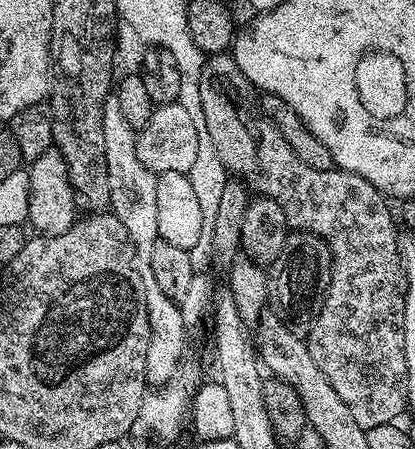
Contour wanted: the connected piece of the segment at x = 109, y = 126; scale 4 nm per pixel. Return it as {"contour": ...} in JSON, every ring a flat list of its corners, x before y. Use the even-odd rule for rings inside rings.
{"contour":[[110,94,106,104,102,106,102,124,104,125,104,157,108,165,108,189,110,190,109,210,124,225,127,240,135,252,142,251,142,255,149,257,152,253,152,245,160,238,158,233,158,222,156,221,156,185,158,175,148,170,136,157,136,129,128,125,124,113,120,110,120,101,117,94]]}

